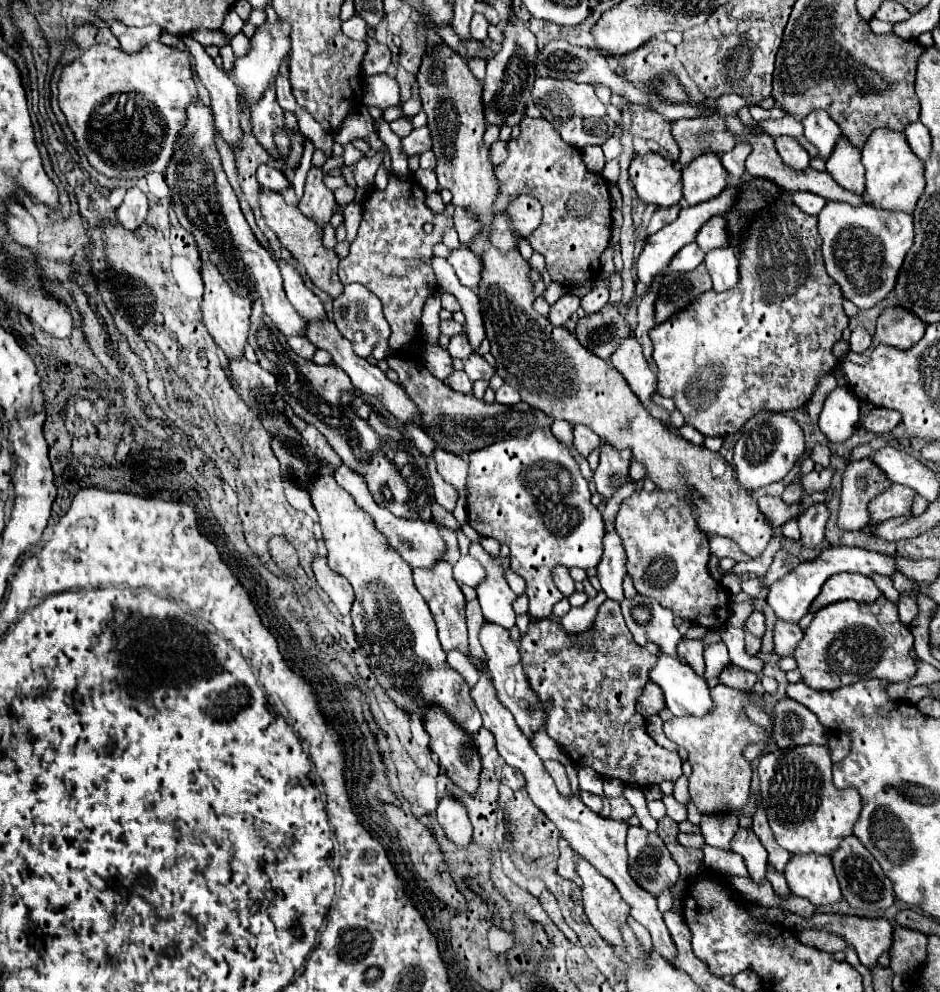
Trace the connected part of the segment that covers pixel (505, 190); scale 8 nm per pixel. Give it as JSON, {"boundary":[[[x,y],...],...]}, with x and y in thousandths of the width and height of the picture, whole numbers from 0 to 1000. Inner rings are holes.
{"boundary":[[[557,117],[553,137],[543,143],[540,159],[528,167],[528,179],[532,183],[528,210],[536,210],[549,196],[568,198],[577,206],[577,224],[560,242],[568,254],[579,258],[587,282],[596,288],[632,284],[640,272],[638,258],[649,244],[651,208],[647,183],[621,167],[617,151],[604,147],[581,121]]]}

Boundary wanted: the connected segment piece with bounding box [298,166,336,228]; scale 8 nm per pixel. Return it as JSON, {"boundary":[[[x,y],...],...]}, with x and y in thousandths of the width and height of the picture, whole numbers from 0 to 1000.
{"boundary":[[[332,167],[326,179],[326,192],[323,192],[323,200],[317,206],[317,210],[336,224],[336,228],[343,230],[343,226],[351,224],[351,218],[355,216],[357,210],[357,202],[351,190],[347,190],[345,185],[345,173],[343,169]]]}

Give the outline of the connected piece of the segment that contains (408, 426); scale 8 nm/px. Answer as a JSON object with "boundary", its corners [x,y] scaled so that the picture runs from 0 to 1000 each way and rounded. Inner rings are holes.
{"boundary":[[[438,425],[432,426],[430,430],[433,433],[436,444],[438,444],[445,454],[447,454],[451,460],[459,461],[463,454],[463,449],[453,435]]]}

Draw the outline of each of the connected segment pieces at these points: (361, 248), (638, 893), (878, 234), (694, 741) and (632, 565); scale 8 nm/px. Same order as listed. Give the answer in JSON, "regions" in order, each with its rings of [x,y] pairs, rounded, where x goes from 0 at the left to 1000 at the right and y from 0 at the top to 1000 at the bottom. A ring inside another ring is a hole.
{"regions":[[[[415,177],[411,192],[394,192],[394,196],[383,204],[385,208],[385,224],[379,236],[379,242],[372,246],[372,256],[362,262],[360,280],[366,288],[381,284],[398,294],[406,308],[409,319],[417,331],[415,343],[419,353],[426,351],[434,357],[445,359],[449,353],[447,339],[447,317],[451,304],[460,294],[466,292],[464,276],[460,272],[462,248],[470,244],[470,238],[477,230],[481,230],[481,220],[472,216],[462,216],[453,204],[453,194],[443,181],[430,181],[423,177]],[[460,226],[460,234],[453,234],[451,228]]],[[[511,677],[511,683],[502,694],[502,704],[504,704],[506,712],[513,718],[515,732],[528,744],[528,754],[530,754],[532,762],[538,766],[538,770],[551,774],[557,780],[560,796],[562,796],[564,804],[566,804],[566,808],[594,833],[596,841],[606,849],[606,853],[611,855],[611,859],[615,863],[626,867],[640,883],[645,883],[647,887],[653,889],[653,893],[657,895],[662,905],[672,913],[672,919],[670,919],[672,925],[679,927],[691,940],[696,960],[706,964],[709,968],[717,968],[719,956],[717,956],[717,950],[715,950],[715,946],[711,942],[711,935],[709,935],[706,927],[704,927],[704,921],[700,917],[698,903],[694,903],[691,899],[685,899],[685,895],[681,895],[672,887],[672,883],[668,879],[668,859],[666,859],[666,837],[668,837],[668,833],[662,831],[662,829],[649,827],[649,825],[640,825],[638,821],[623,815],[617,804],[604,804],[602,806],[602,804],[596,802],[596,798],[591,796],[589,786],[583,782],[577,766],[566,756],[564,746],[553,738],[553,734],[549,734],[545,718],[540,714],[536,714],[536,710],[532,710],[530,702],[528,702],[528,694],[523,690],[523,681],[519,681],[519,677]]],[[[879,204],[877,212],[870,216],[870,234],[874,238],[874,258],[881,278],[894,288],[896,298],[911,306],[913,310],[921,313],[938,304],[949,290],[953,288],[953,278],[957,274],[957,266],[962,264],[962,258],[970,250],[972,244],[972,226],[970,218],[962,214],[947,214],[930,208],[904,208],[898,204]]],[[[762,690],[757,694],[757,706],[760,716],[749,722],[728,722],[728,724],[715,724],[713,728],[706,728],[709,742],[719,748],[721,752],[728,752],[732,758],[732,768],[736,772],[734,780],[734,804],[740,808],[745,819],[787,819],[796,806],[798,800],[798,782],[800,774],[798,768],[791,766],[789,754],[794,750],[806,750],[813,748],[813,734],[800,730],[794,720],[789,718],[789,712],[800,706],[804,712],[811,712],[811,706],[804,700],[794,702],[787,696],[781,696],[770,690]]],[[[679,492],[670,502],[662,506],[655,522],[655,534],[668,558],[668,579],[672,581],[674,591],[683,601],[698,603],[706,613],[715,615],[717,621],[740,627],[753,635],[766,635],[772,629],[777,599],[770,597],[768,589],[764,589],[753,579],[751,573],[755,565],[753,542],[745,536],[745,532],[740,532],[740,524],[736,524],[736,516],[732,516],[732,508],[723,508],[723,504],[715,500],[715,496],[702,496],[702,492],[698,492],[696,496],[687,496],[685,492]]]]}

